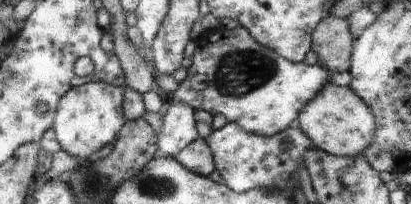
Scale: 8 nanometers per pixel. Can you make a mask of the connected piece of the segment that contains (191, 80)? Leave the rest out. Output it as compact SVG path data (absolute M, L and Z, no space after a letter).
M220 25L218 29L202 31L196 43L194 63L172 101L190 105L196 111L208 111L214 117L226 115L230 123L238 123L256 135L276 137L296 125L302 109L330 83L330 71L322 63L292 63L274 49L260 45L242 25L236 29Z

